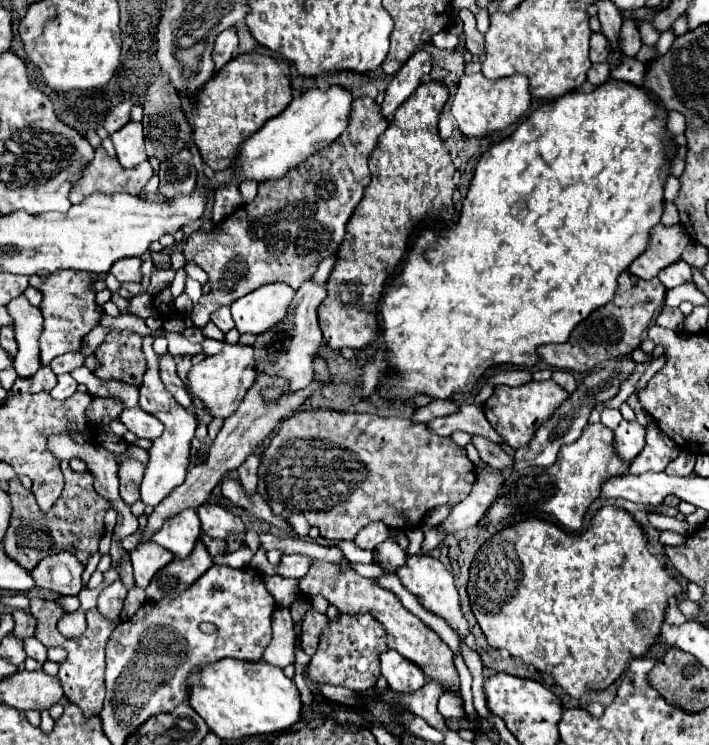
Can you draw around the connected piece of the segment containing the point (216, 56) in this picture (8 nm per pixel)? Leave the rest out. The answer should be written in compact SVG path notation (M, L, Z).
M231 27L217 37L213 47L213 63L217 71L235 55L235 49L237 49L237 29Z

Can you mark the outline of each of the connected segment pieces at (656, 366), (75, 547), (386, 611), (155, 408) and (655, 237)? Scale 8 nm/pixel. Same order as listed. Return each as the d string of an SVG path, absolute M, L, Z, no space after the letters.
M662 354L659 358L654 360L650 367L646 370L646 372L643 374L639 382L637 383L634 393L637 395L637 393L646 387L648 381L661 370L661 368L665 364L665 354Z
M63 461L63 473L67 483L67 493L61 495L53 505L53 509L49 511L39 511L35 495L31 495L31 489L25 489L19 479L9 481L7 493L13 503L13 515L11 515L11 525L7 529L7 535L3 539L3 549L23 569L31 571L43 557L61 551L69 551L81 563L87 563L89 555L97 551L99 541L105 533L103 515L109 509L109 501L99 493L95 493L93 477L89 473L75 473L67 461Z
M315 561L309 569L307 577L299 579L299 589L307 599L313 599L317 593L321 593L329 603L333 603L341 613L371 613L387 631L387 643L389 649L395 649L409 661L413 661L417 667L423 669L423 673L431 679L441 683L443 691L459 693L459 675L453 663L453 651L441 641L441 637L429 629L421 619L417 619L413 613L409 613L401 601L387 589L381 589L373 579L365 579L357 575L353 569L339 571L341 567L347 567L347 563L335 565L325 561Z
M143 339L143 353L147 357L147 365L149 365L149 371L145 373L145 379L143 379L143 385L141 385L141 397L139 397L139 407L151 415L155 415L163 425L165 425L165 431L161 437L153 439L151 443L151 449L149 449L149 463L145 467L145 477L141 481L141 501L145 505L151 505L151 507L157 507L161 499L165 499L173 487L181 485L185 481L185 475L187 475L187 469L189 469L189 461L191 461L191 455L189 455L189 449L191 449L191 439L195 435L195 427L197 427L197 421L195 421L195 415L187 409L183 409L181 405L177 405L177 401L173 401L173 395L167 393L165 385L161 383L159 379L159 365L157 365L157 353L153 351L153 339Z
M657 225L649 233L647 249L629 265L629 273L639 279L653 279L665 265L681 259L683 249L689 245L689 235L681 225Z

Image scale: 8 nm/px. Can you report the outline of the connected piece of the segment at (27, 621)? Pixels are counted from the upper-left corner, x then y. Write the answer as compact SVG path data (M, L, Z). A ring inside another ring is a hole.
M15 609L11 615L13 615L13 619L15 619L15 629L13 629L13 633L15 633L17 637L27 639L27 637L33 637L33 635L35 635L37 621L35 621L35 617L31 617L29 611L19 611L19 609Z

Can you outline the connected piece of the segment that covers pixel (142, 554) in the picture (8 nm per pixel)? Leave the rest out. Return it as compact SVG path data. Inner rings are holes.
M149 541L141 547L135 547L131 551L131 563L133 563L133 575L137 587L147 587L153 575L173 561L173 553L169 553L165 547Z

